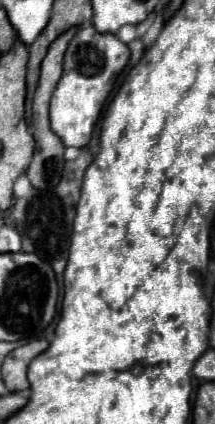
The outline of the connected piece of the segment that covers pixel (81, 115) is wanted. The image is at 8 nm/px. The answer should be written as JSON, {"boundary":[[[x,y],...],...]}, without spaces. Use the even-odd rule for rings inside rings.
{"boundary":[[[85,26],[73,36],[65,52],[63,76],[53,92],[49,109],[51,130],[63,140],[65,146],[87,146],[103,104],[127,60],[129,48],[117,40],[115,34],[99,34],[93,26]]]}

